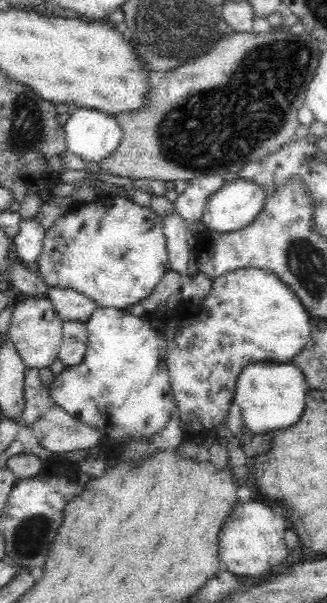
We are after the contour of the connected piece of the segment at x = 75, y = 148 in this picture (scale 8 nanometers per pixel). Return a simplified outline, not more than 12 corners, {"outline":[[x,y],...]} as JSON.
{"outline":[[70,109],[63,128],[67,150],[99,163],[119,147],[116,116]]}

